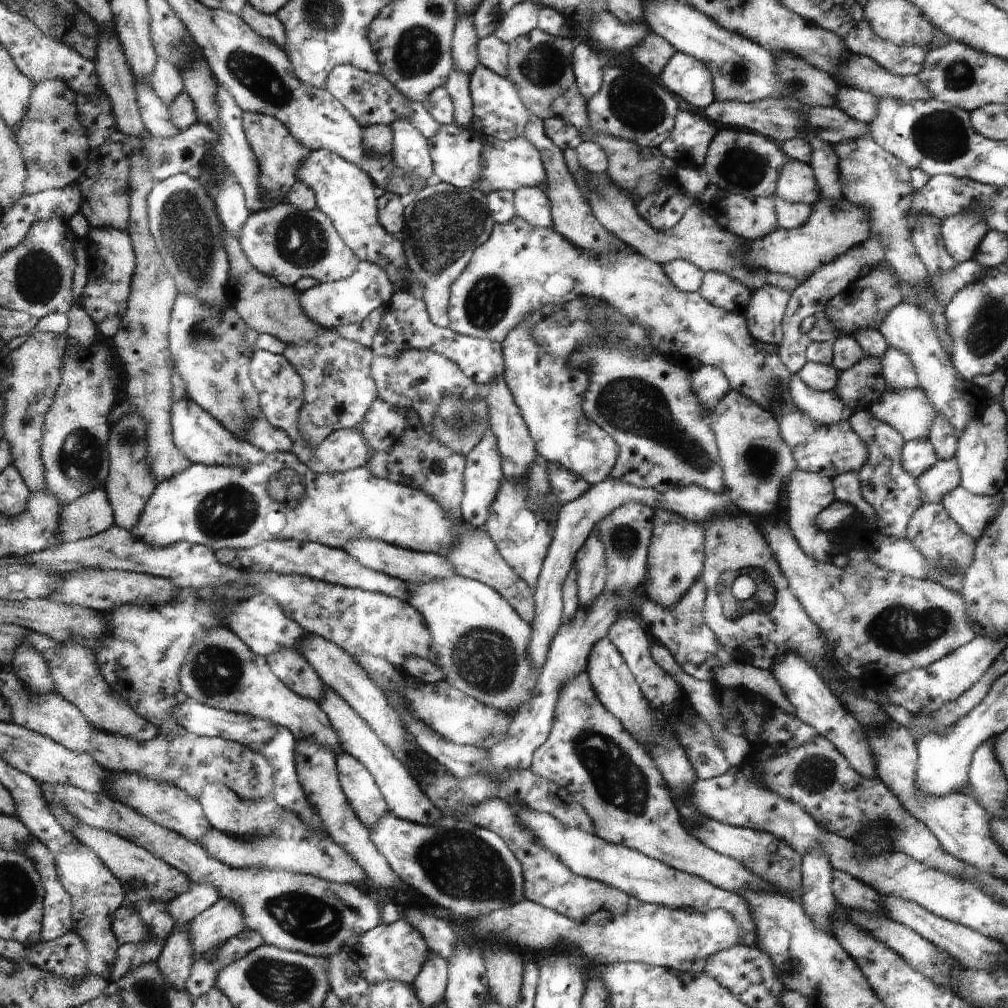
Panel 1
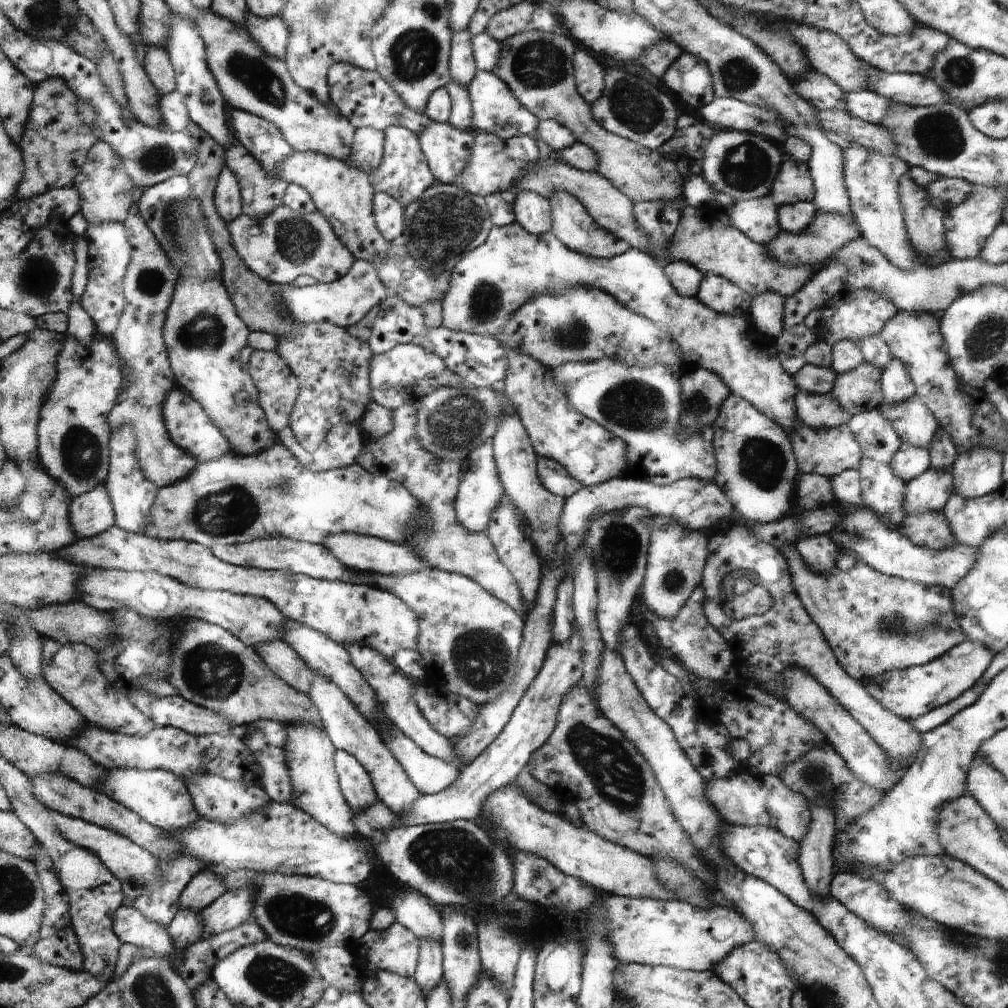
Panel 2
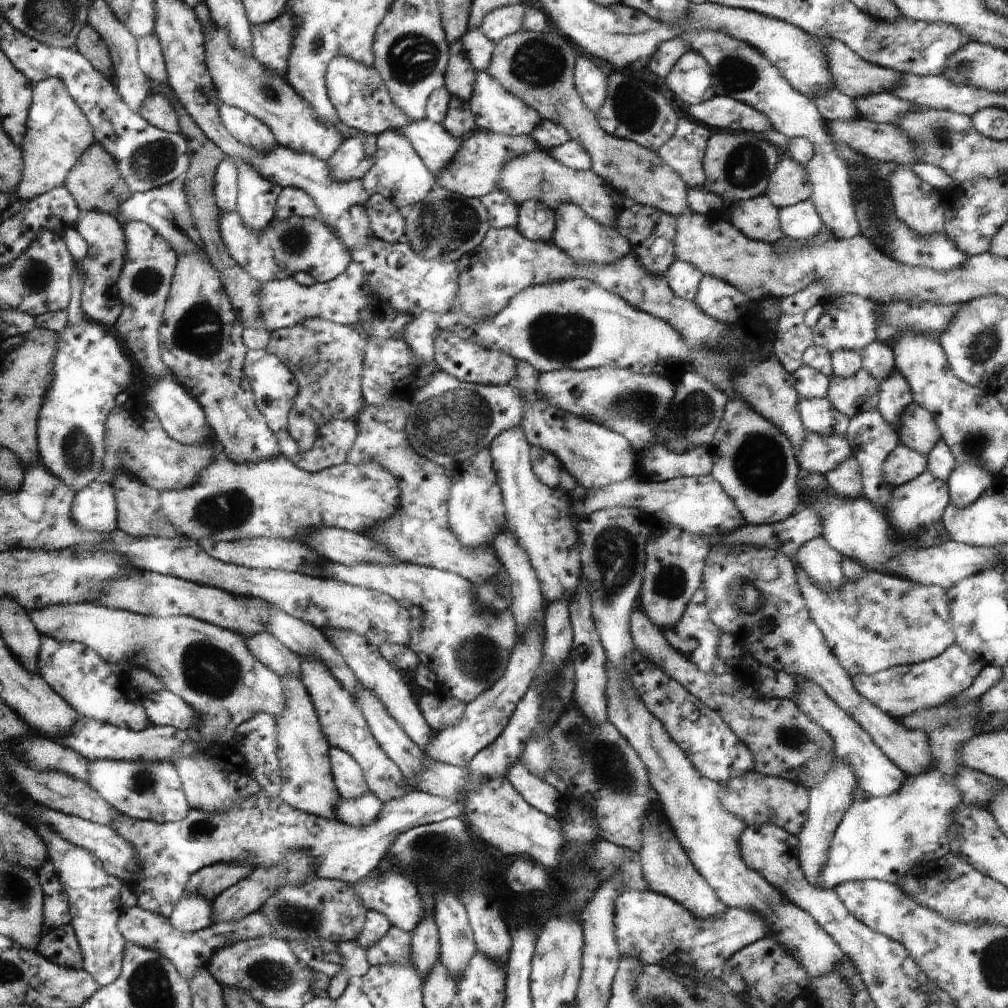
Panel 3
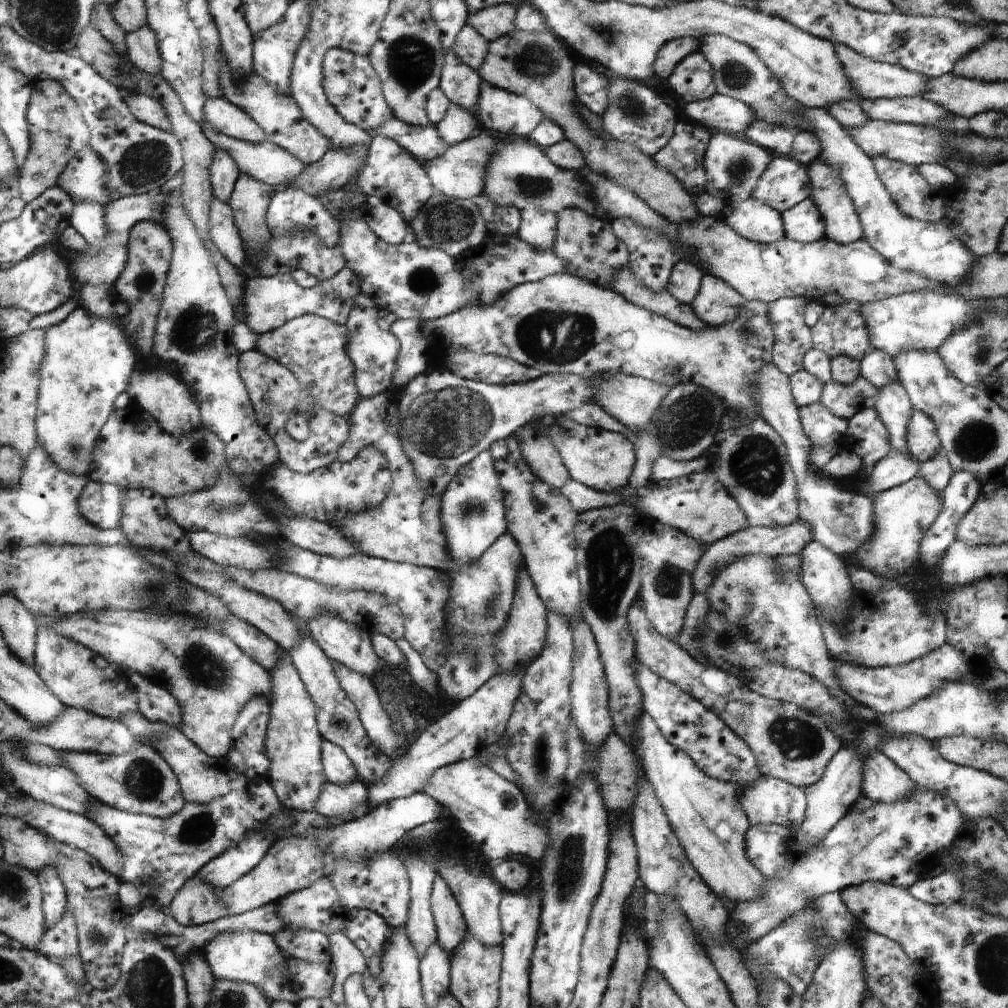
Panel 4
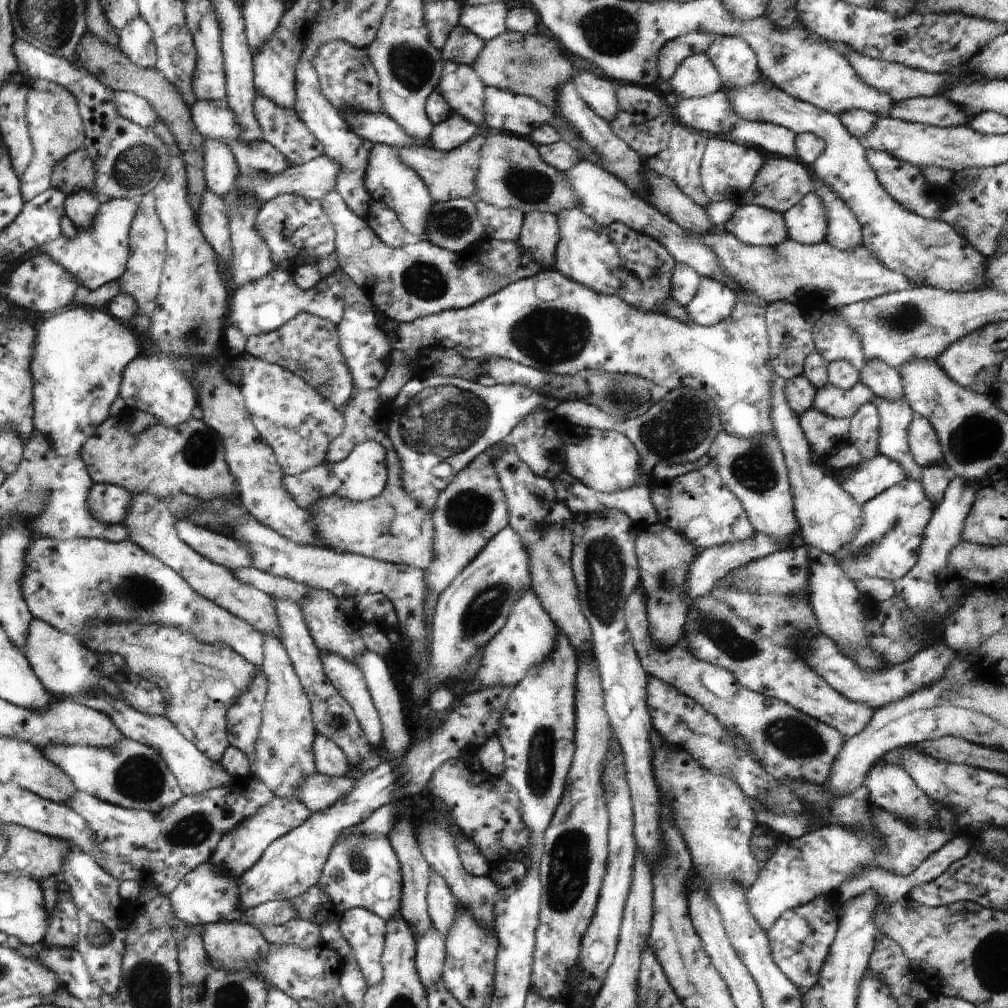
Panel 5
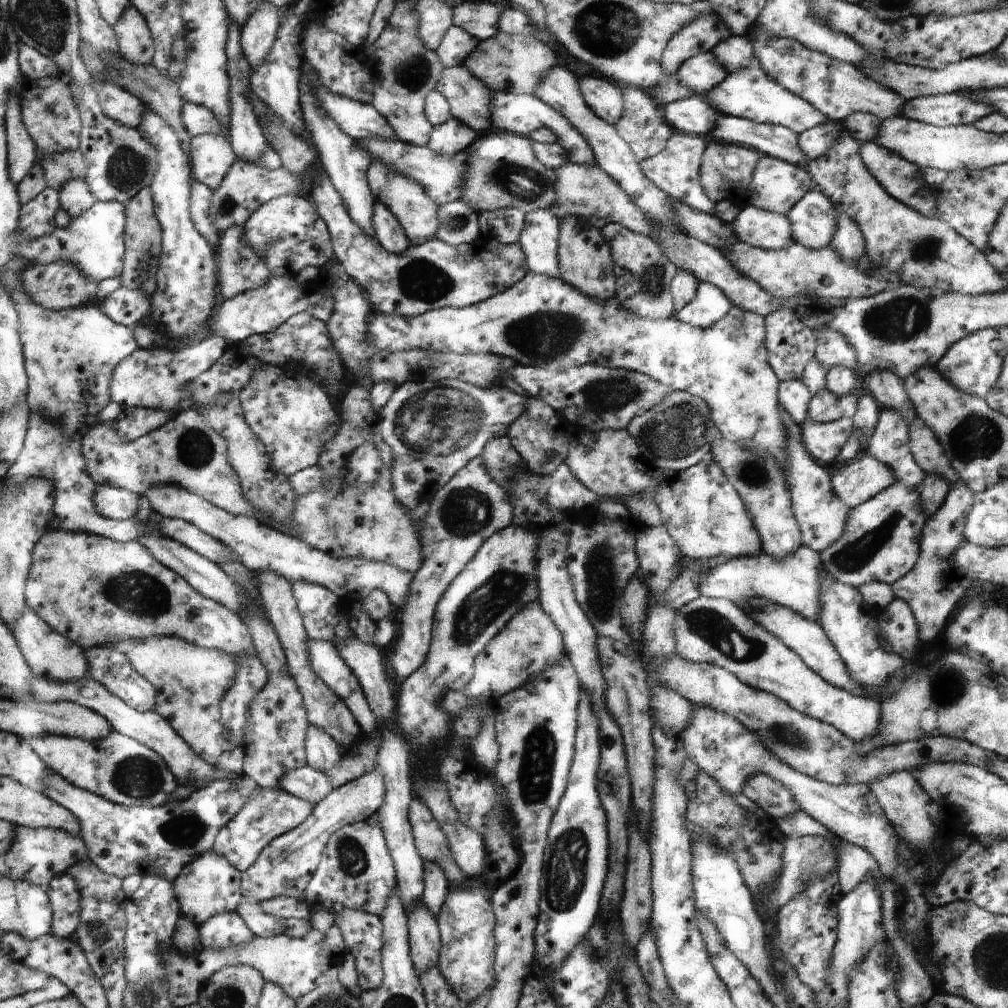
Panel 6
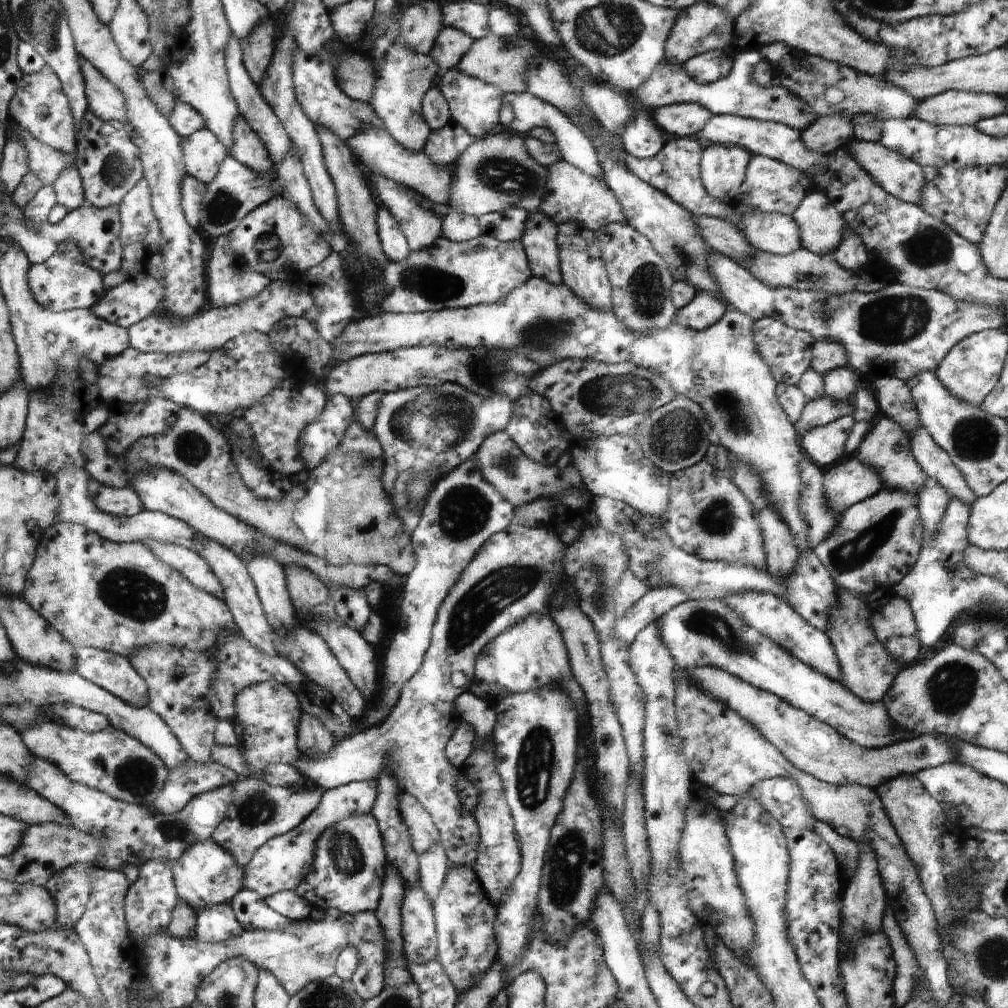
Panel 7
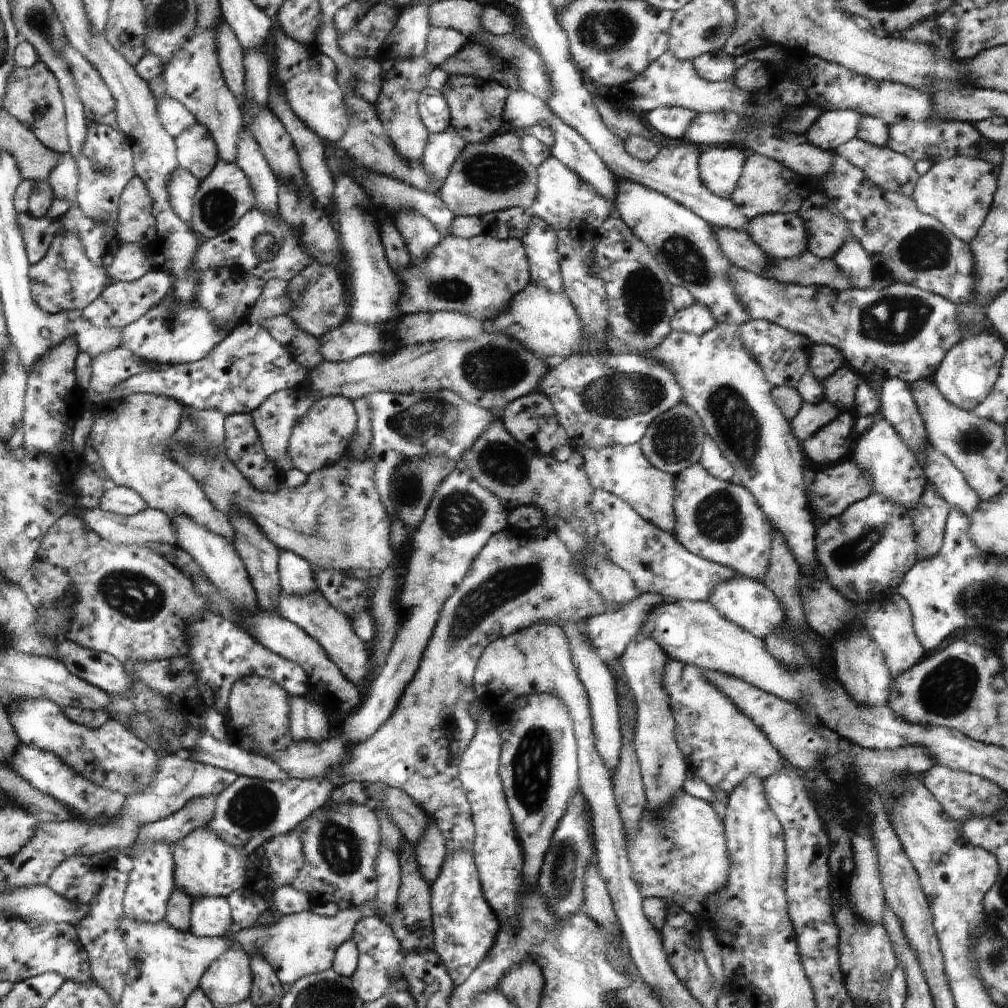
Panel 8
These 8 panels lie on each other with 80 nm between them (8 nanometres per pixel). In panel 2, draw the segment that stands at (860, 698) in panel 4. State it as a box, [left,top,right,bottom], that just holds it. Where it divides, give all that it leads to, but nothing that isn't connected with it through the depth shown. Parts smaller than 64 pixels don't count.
[864,640,995,721]

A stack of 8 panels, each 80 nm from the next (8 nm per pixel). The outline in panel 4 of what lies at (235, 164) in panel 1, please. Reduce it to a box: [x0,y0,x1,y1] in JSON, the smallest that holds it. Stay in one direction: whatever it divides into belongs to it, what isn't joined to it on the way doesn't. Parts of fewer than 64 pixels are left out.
[228,173,277,256]

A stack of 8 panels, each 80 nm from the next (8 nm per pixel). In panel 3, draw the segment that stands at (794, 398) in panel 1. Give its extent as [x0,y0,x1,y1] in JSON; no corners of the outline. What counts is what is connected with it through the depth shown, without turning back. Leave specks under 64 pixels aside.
[799,398,850,435]

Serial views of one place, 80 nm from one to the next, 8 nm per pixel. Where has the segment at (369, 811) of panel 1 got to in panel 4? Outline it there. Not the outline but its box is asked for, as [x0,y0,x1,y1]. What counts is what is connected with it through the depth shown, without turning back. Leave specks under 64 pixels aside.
[321,741,359,785]

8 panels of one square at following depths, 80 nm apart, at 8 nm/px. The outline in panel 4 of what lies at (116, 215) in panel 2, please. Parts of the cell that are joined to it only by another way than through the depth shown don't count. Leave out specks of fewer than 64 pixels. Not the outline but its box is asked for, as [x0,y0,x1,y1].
[56,148,120,208]

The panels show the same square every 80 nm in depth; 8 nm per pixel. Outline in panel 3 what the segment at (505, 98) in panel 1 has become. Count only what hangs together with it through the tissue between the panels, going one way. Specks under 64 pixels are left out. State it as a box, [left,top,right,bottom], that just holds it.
[469,71,542,135]

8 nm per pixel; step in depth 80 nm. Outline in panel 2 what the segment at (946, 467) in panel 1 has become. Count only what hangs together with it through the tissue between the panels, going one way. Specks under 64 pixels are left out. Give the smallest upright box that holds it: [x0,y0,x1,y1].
[903,467,953,516]

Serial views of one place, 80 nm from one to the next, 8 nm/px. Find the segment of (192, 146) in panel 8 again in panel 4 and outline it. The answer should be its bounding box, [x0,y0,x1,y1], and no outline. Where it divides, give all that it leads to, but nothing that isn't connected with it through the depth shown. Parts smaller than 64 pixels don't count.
[209,151,241,203]

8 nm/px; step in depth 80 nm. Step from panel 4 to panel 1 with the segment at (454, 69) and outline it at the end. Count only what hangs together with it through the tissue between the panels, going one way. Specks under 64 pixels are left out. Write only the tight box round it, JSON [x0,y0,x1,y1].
[453,14,479,76]

